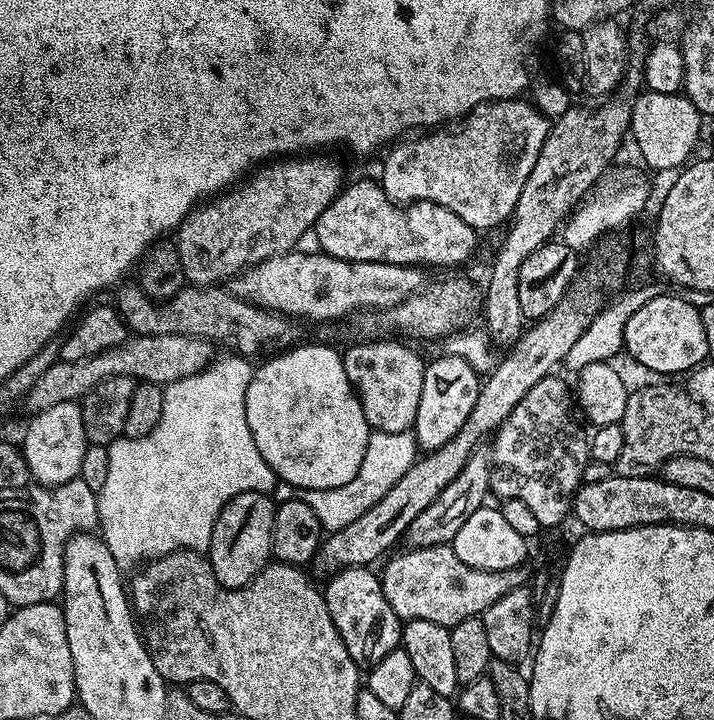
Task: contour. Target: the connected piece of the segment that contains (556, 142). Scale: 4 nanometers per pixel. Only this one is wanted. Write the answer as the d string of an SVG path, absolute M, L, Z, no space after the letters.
M618 100L603 101L598 108L590 110L580 108L576 104L571 105L567 111L555 119L548 131L546 142L543 143L542 150L539 152L538 161L535 162L530 176L526 180L525 186L522 186L522 193L519 194L518 202L515 204L515 210L509 219L508 232L499 246L492 266L490 268L490 278L488 286L484 288L482 298L482 317L489 339L495 345L511 345L518 340L524 330L526 318L522 314L522 306L519 305L518 297L518 270L521 269L522 262L534 252L534 250L549 243L552 234L561 227L561 224L571 215L571 212L577 207L577 204L585 197L587 192L593 187L595 182L611 167L614 156L625 136L629 133L630 111L631 107L625 102Z

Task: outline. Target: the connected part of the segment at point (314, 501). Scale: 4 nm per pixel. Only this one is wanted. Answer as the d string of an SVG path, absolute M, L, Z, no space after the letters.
M373 431L368 438L366 458L362 458L362 466L358 466L358 474L346 482L346 486L327 488L326 490L305 491L302 499L316 514L325 533L331 534L342 530L342 526L350 526L354 518L362 518L370 506L377 504L385 494L410 470L410 466L418 459L418 445L415 431L377 432Z

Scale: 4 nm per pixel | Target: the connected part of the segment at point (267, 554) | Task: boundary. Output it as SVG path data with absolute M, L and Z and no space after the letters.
M243 492L238 494L218 514L218 522L214 522L214 534L206 553L216 575L216 581L223 588L244 588L263 568L268 567L273 559L272 535L274 534L274 514L277 501L267 492Z

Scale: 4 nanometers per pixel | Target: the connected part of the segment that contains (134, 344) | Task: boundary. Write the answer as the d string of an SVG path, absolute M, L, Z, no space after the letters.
M136 334L125 340L117 348L99 352L90 358L82 358L81 360L57 359L56 364L50 366L50 370L46 370L46 374L42 374L42 378L38 378L38 382L34 382L34 386L30 389L26 397L26 405L28 404L29 413L35 414L42 410L50 410L50 406L58 406L58 402L79 401L81 398L87 397L88 393L97 384L102 383L103 380L110 379L112 376L137 374L136 372L176 372L172 374L201 372L204 368L209 367L214 359L212 348L214 348L213 341L203 340L200 336L183 336L182 334L141 336Z

